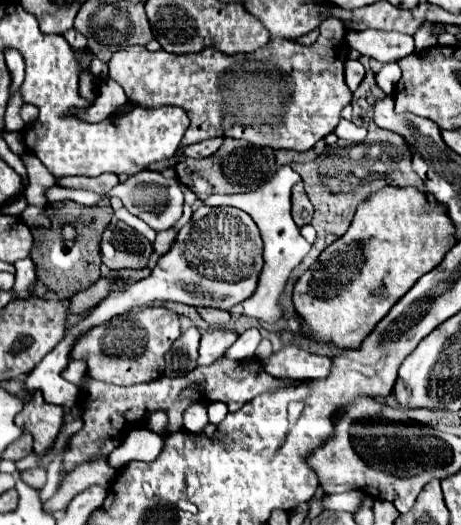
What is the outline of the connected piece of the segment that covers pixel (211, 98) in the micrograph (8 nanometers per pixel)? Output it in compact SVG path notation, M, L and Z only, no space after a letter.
M331 23L331 33L321 29L319 39L313 45L299 45L289 39L271 39L265 47L253 55L225 55L213 47L207 47L199 53L175 55L163 49L147 51L145 47L133 45L113 53L109 61L109 77L117 81L129 101L141 107L159 107L159 105L179 105L191 115L191 125L181 141L177 155L191 143L211 139L211 137L233 137L245 139L253 145L273 147L273 149L291 149L307 151L327 133L331 133L339 119L341 109L351 101L353 93L345 85L345 25Z

